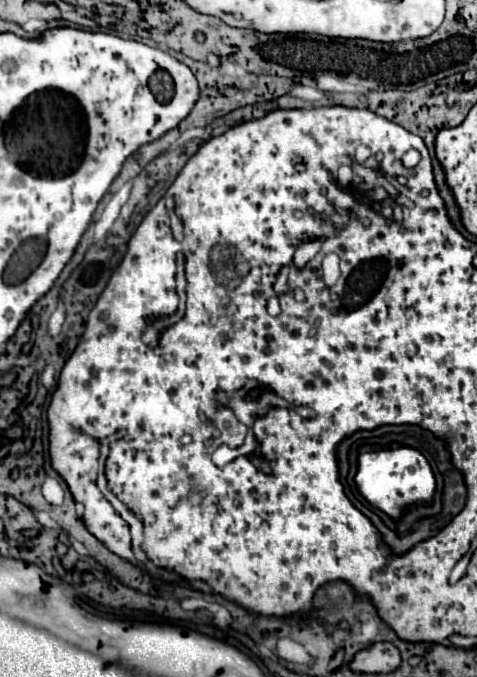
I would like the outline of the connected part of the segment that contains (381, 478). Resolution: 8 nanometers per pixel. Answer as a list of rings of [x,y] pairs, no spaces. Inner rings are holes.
[[[364,446],[360,450],[358,458],[358,474],[356,474],[356,484],[360,494],[380,510],[384,510],[388,516],[398,518],[402,514],[402,508],[414,502],[430,502],[434,496],[436,480],[430,470],[430,464],[426,458],[412,448],[400,448],[392,446],[390,450],[380,450],[380,448],[370,448]]]

